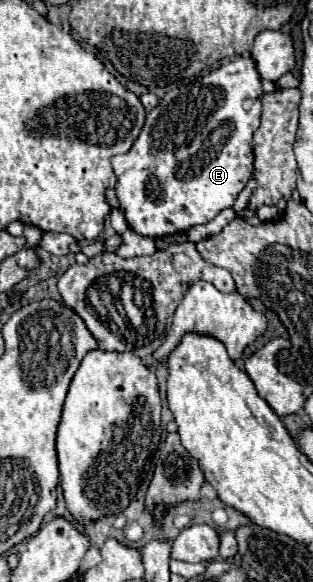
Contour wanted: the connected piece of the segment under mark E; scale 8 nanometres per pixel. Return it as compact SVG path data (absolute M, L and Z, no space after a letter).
M235 58L231 60L229 64L213 70L211 74L191 82L191 84L185 84L185 86L179 86L171 92L167 92L161 102L151 110L147 112L147 118L145 118L145 126L139 134L139 138L135 140L135 144L131 146L129 152L125 154L119 154L115 158L111 158L113 162L113 170L117 174L117 198L121 202L121 210L129 222L129 228L143 234L143 236L151 236L151 238L161 238L161 236L167 236L167 234L177 234L177 232L187 232L191 226L195 224L205 224L209 220L213 220L221 210L225 208L231 208L237 194L247 186L251 174L253 174L253 150L251 150L251 140L253 140L253 132L259 128L259 118L261 118L261 78L259 78L259 72L257 72L257 66L255 66L255 60L253 58Z

